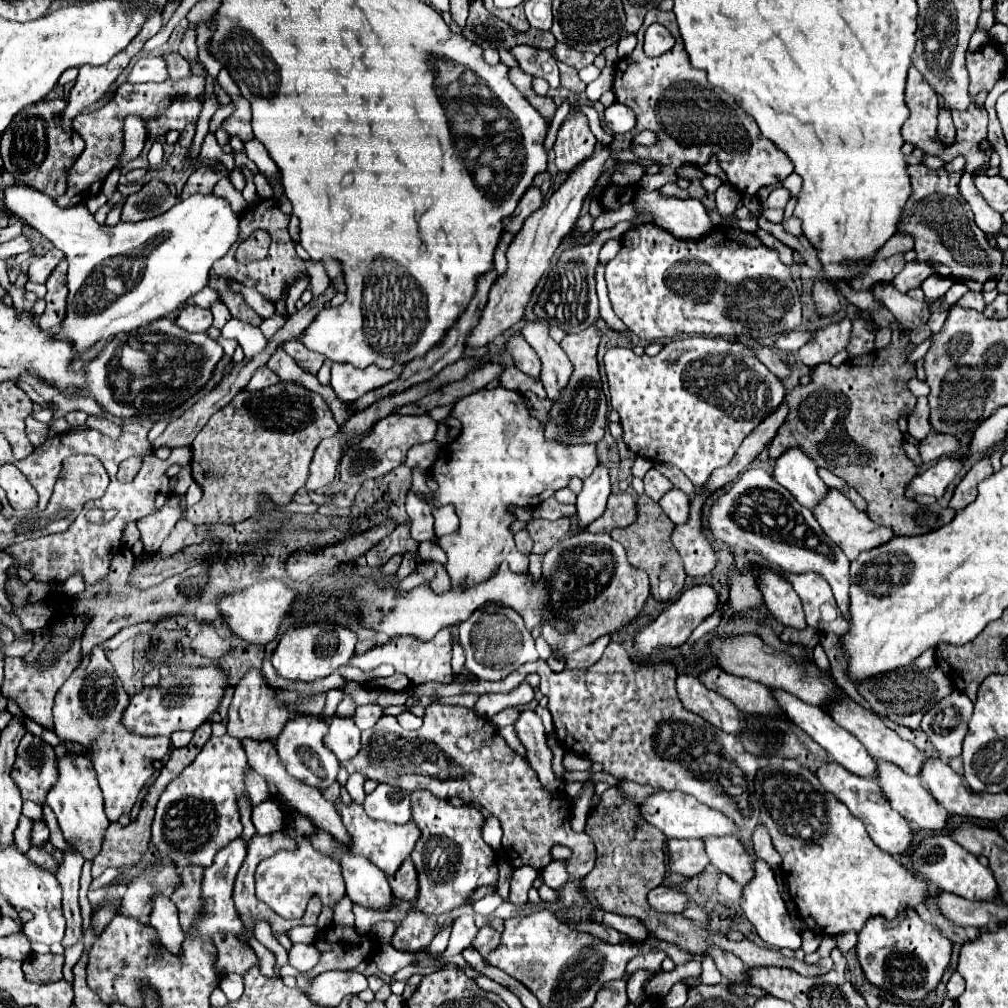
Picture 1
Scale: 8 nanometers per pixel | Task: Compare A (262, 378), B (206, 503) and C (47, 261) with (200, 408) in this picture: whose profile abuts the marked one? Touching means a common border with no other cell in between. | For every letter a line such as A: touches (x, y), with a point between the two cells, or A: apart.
A: touches (251, 376)
B: touches (213, 414)
C: apart

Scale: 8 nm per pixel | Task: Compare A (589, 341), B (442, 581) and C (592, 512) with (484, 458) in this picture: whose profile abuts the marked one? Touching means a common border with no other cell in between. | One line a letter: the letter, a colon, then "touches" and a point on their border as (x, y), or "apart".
A: touches (563, 442)
B: touches (448, 575)
C: touches (591, 472)

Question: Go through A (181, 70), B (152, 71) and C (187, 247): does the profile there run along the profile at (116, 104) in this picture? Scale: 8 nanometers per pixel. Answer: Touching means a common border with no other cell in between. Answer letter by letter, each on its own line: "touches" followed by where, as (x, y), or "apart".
A: touches (181, 79)
B: touches (147, 82)
C: touches (67, 206)

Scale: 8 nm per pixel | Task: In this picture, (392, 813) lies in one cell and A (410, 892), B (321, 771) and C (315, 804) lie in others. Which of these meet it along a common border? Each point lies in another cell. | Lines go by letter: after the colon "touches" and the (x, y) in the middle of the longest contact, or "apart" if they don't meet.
A: apart
B: apart
C: apart

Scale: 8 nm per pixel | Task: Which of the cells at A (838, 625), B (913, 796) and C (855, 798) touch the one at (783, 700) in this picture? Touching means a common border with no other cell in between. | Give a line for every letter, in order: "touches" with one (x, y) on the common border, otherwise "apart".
A: apart
B: touches (876, 767)
C: touches (848, 769)

